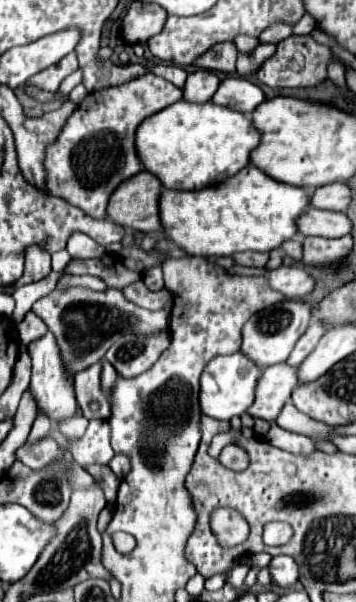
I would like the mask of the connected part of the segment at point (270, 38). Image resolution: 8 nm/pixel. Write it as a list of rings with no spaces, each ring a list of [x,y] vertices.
[[[278,21],[278,23],[270,25],[268,29],[264,29],[258,39],[260,39],[260,41],[266,41],[266,43],[280,43],[282,39],[286,39],[286,37],[292,35],[292,29],[294,29],[294,25],[284,23],[284,21],[282,21],[282,25],[280,25],[280,21]]]

